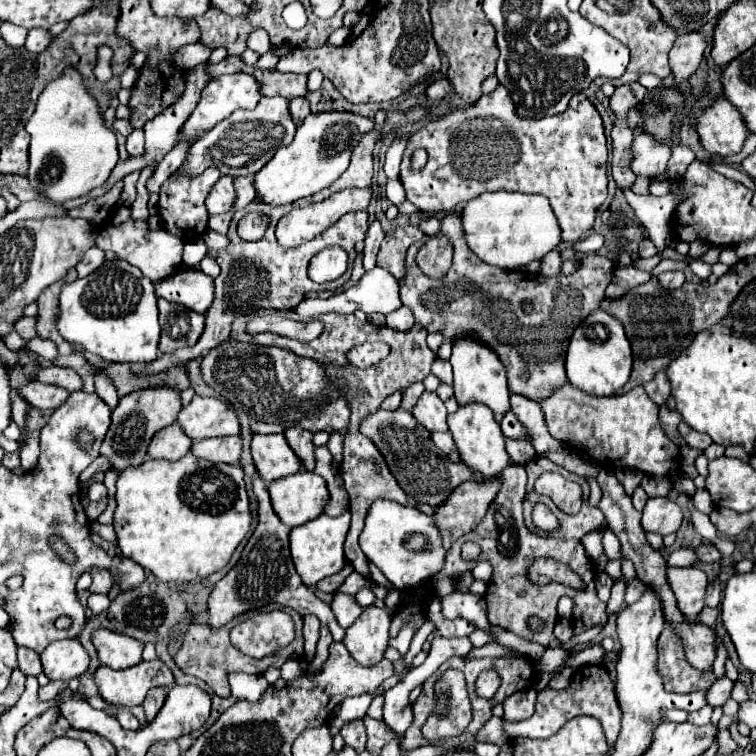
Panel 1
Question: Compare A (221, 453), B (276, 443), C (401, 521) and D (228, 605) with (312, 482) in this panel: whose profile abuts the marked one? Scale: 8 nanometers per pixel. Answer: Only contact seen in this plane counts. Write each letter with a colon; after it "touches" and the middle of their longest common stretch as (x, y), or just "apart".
A: apart
B: touches (285, 476)
C: apart
D: touches (274, 509)

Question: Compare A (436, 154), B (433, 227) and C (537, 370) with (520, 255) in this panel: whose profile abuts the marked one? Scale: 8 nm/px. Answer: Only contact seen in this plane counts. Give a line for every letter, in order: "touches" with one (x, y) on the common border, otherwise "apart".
A: touches (525, 193)
B: apart
C: touches (476, 254)

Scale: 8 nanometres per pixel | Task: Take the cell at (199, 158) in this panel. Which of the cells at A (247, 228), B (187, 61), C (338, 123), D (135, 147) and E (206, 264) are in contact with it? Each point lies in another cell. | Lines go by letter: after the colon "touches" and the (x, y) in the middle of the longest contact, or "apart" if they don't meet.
A: apart
B: apart
C: touches (278, 149)
D: apart
E: apart

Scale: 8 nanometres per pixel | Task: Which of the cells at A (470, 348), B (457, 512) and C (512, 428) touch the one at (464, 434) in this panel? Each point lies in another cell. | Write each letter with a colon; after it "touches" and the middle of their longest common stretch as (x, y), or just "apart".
A: touches (482, 404)
B: touches (487, 480)
C: touches (501, 429)

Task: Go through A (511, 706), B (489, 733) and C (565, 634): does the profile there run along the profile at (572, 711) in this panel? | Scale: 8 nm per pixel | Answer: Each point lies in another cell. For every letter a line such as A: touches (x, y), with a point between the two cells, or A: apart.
A: touches (525, 718)
B: touches (504, 730)
C: apart

